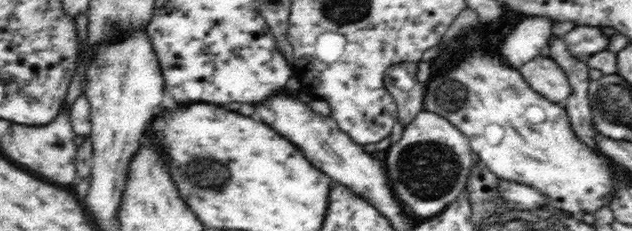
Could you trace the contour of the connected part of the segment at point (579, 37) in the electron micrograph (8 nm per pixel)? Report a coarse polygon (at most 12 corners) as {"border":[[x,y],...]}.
{"border":[[576,25],[563,39],[571,56],[588,62],[608,50],[600,27]]}

